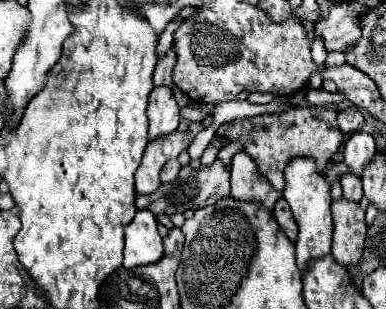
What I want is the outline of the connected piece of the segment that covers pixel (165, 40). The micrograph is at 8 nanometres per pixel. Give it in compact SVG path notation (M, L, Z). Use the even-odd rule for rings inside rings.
M176 18L172 24L168 24L168 28L160 34L160 38L158 38L158 46L156 46L158 60L162 60L162 58L166 56L166 52L172 48L172 34L174 34L174 30L178 28L178 24L180 24L180 18Z

